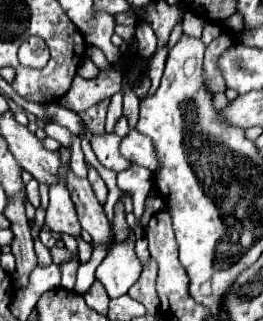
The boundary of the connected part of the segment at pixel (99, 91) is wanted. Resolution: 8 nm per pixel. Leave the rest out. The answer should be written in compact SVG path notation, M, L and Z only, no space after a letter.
M114 67L109 70L100 70L93 81L75 77L69 93L59 101L59 105L65 109L71 109L75 113L81 113L81 111L93 107L95 103L119 93L121 81L123 81L123 74L115 71Z

